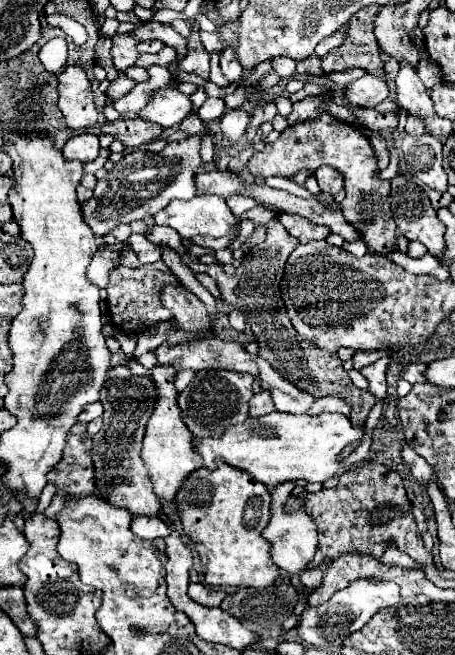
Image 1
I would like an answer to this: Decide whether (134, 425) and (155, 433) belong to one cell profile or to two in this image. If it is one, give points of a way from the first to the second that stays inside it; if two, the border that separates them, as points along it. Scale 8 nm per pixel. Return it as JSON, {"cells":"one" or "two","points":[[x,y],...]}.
{"cells":"two","points":[[148,375],[156,391],[156,401],[153,414],[146,424],[141,459],[145,469],[147,469],[147,475],[151,480],[154,492],[164,503]]}

